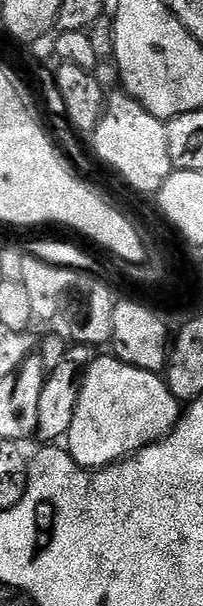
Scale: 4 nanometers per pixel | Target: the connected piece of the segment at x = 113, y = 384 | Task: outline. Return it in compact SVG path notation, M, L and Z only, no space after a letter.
M114 354L96 355L83 374L81 394L77 398L77 410L73 410L73 426L69 426L67 431L65 447L82 468L107 468L170 434L180 415L181 402L169 390L166 379L160 373L129 366Z

